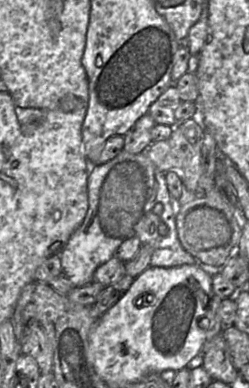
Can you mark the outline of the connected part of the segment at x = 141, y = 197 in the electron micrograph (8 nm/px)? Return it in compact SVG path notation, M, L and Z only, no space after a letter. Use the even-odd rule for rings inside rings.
M122 149L115 158L106 163L90 165L87 192L88 210L85 218L59 253L62 272L66 274L74 287L83 287L92 283L96 269L110 260L125 240L133 237L139 238L141 245L148 245L152 248L150 266L176 267L184 264L200 264L209 274L219 274L221 267L199 262L182 247L176 228L177 200L171 197L165 181L165 174L148 158L146 149L136 154L128 153ZM161 223L167 227L166 235L159 234Z

